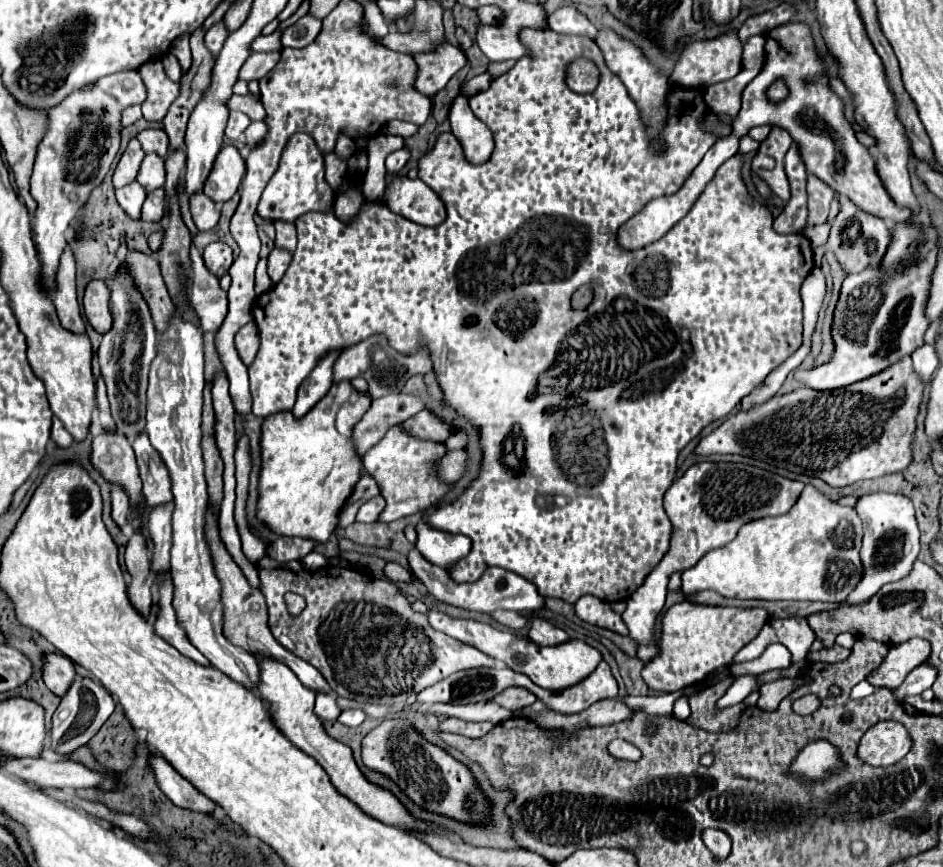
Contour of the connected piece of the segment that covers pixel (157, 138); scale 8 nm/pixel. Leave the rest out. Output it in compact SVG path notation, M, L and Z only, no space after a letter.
M153 128L143 130L143 132L139 132L137 140L141 142L145 152L155 152L159 156L167 156L167 142L169 140L163 130L153 130Z

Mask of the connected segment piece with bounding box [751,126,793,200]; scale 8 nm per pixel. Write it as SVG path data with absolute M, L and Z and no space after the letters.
M775 126L771 130L769 138L765 142L761 142L761 148L759 148L759 152L751 164L753 174L763 178L771 186L771 190L783 200L791 198L783 158L792 142L793 140L786 130Z

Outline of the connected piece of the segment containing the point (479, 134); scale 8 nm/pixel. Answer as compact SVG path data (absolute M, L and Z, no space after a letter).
M458 95L453 100L449 107L448 119L451 132L455 138L459 138L467 160L471 160L473 164L481 164L483 158L491 156L493 148L491 130L479 118L475 118L467 97Z

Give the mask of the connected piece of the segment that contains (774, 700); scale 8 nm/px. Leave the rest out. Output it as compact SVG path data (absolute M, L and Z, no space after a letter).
M795 678L795 680L775 680L769 684L763 684L761 688L761 710L777 710L779 702L789 696L789 692L793 692L799 684L803 684L805 680Z

